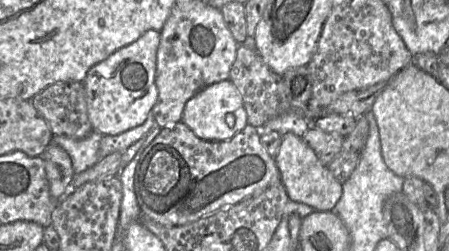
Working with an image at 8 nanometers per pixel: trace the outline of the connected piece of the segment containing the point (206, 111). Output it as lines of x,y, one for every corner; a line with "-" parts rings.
231,80
207,86
190,98
185,105
182,122
205,141
229,140
248,125
242,96

